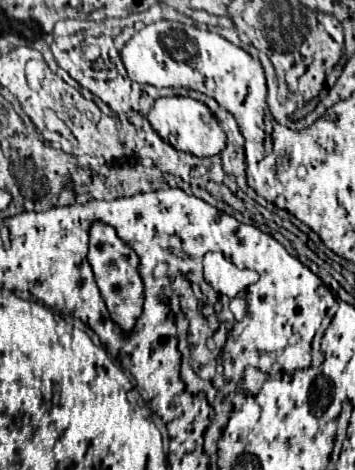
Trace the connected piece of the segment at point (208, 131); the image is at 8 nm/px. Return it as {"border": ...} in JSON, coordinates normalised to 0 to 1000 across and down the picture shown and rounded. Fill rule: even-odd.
{"border":[[[445,209],[417,243],[417,260],[428,264],[434,281],[473,306],[485,306],[496,319],[535,323],[558,336],[575,332],[603,332],[637,311],[637,285],[614,268],[614,255],[603,243],[586,234],[580,221],[541,213],[541,209]]]}

